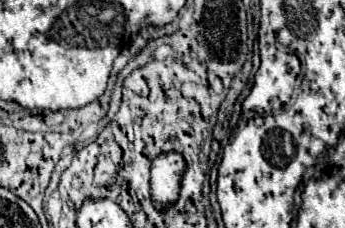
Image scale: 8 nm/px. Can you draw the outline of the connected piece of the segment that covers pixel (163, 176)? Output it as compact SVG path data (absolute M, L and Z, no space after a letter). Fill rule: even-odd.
M177 152L163 154L153 160L151 180L157 180L157 204L159 210L165 210L179 196L179 180L183 174L185 162Z

